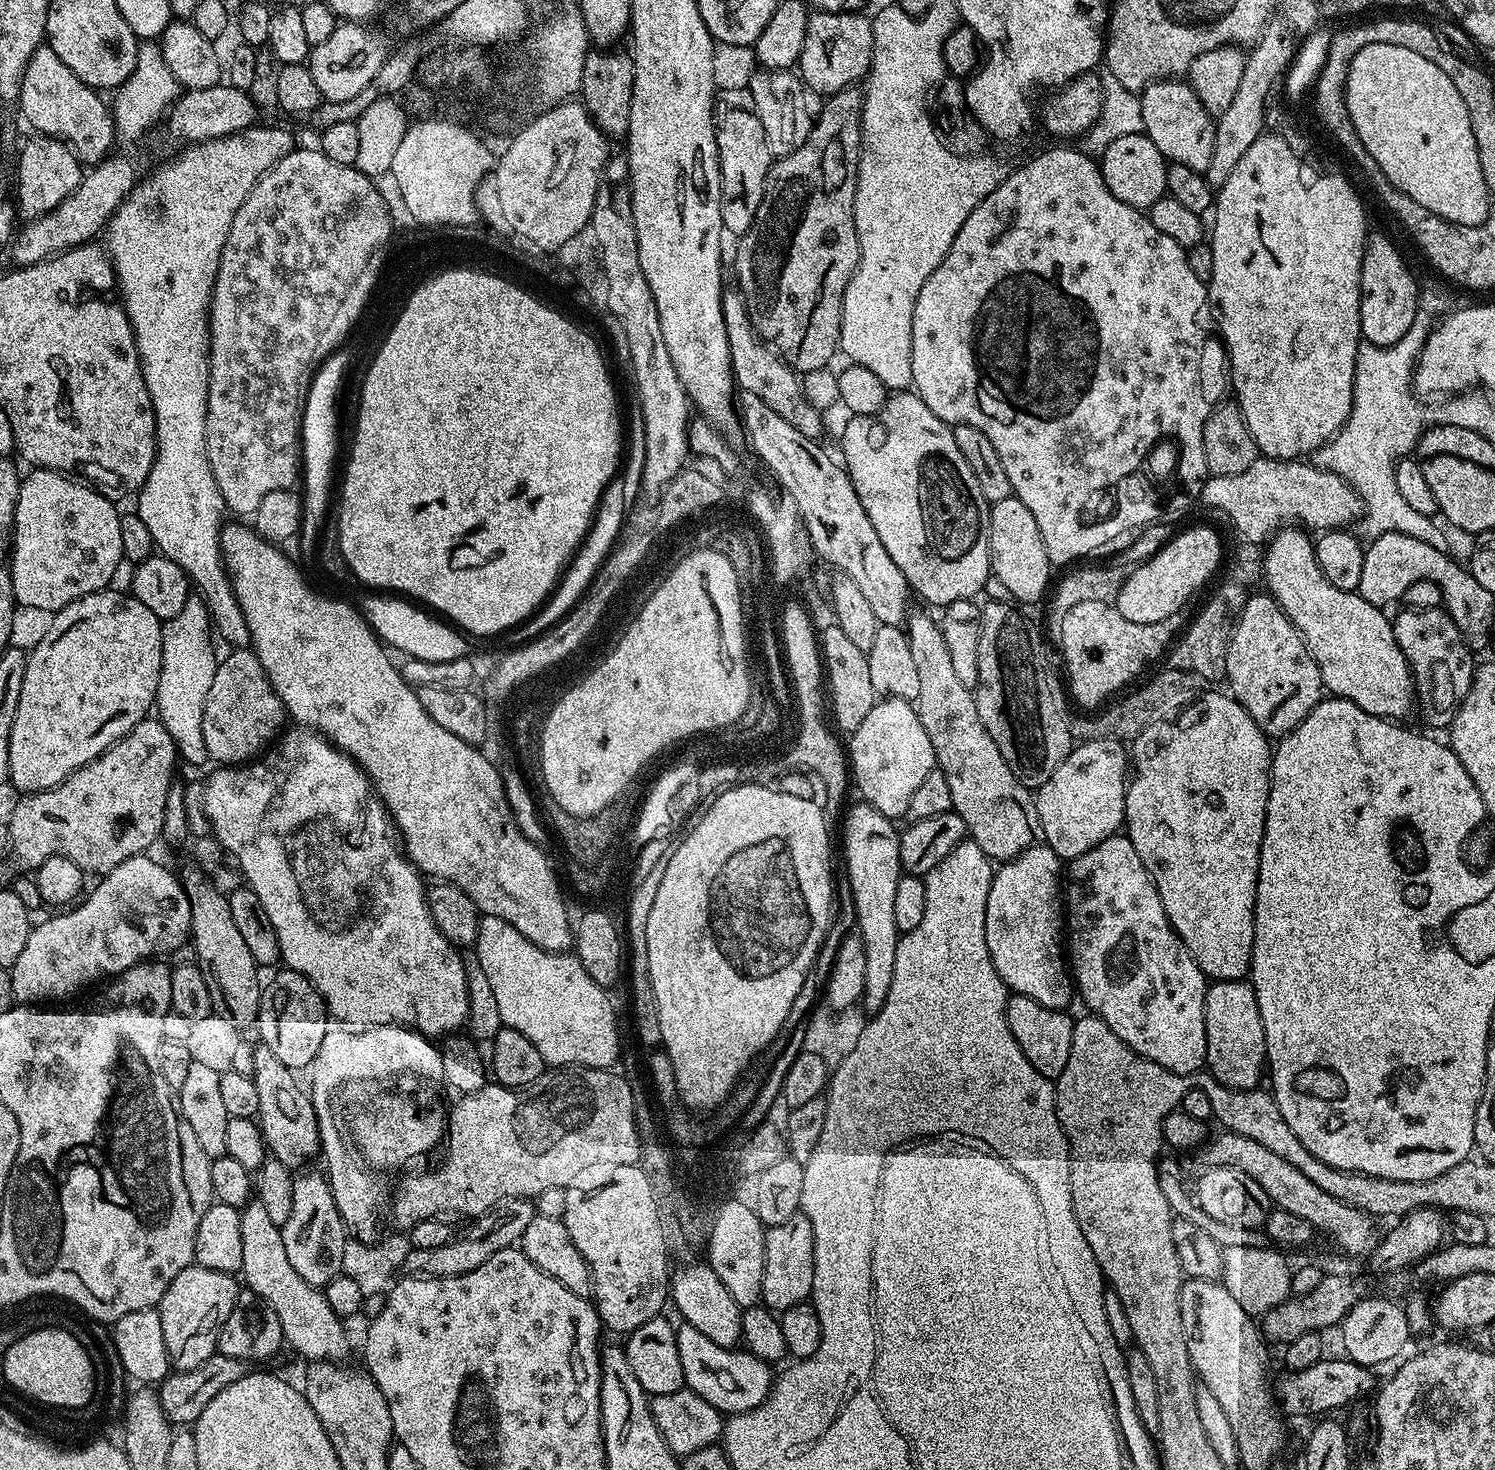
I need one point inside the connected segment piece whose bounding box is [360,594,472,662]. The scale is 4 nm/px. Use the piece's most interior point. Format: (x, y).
(398, 624)

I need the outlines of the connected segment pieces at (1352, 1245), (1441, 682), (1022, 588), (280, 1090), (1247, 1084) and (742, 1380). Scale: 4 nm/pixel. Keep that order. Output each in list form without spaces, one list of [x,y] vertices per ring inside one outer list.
[[[1224,1130],[1207,1141],[1209,1165],[1217,1164],[1218,1166],[1230,1166],[1250,1174],[1262,1190],[1272,1200],[1275,1207],[1282,1210],[1290,1210],[1290,1214],[1298,1214],[1298,1218],[1306,1218],[1306,1222],[1312,1224],[1317,1233],[1325,1232],[1338,1247],[1344,1252],[1349,1252],[1352,1256],[1367,1257],[1378,1241],[1376,1234],[1377,1221],[1369,1216],[1367,1212],[1358,1210],[1346,1202],[1338,1202],[1334,1194],[1326,1194],[1319,1186],[1314,1186],[1298,1166],[1290,1166],[1286,1158],[1274,1154],[1274,1150],[1266,1150],[1258,1142],[1253,1142],[1251,1138],[1246,1138],[1242,1134],[1234,1134]]]
[[[1405,607],[1403,611],[1394,616],[1392,629],[1402,654],[1412,668],[1419,707],[1420,704],[1424,707],[1434,727],[1447,729],[1472,685],[1473,649],[1469,648],[1458,626],[1443,607],[1430,610]]]
[[[1015,494],[1002,498],[1002,502],[991,505],[988,509],[988,549],[992,555],[991,575],[996,576],[1014,594],[1021,605],[1036,604],[1049,591],[1048,579],[1052,576],[1054,565],[1046,554],[1046,542],[1042,542],[1042,530],[1038,530],[1038,522],[1034,522],[1034,514]]]
[[[257,1043],[254,1047],[254,1070],[251,1078],[254,1087],[258,1089],[258,1110],[255,1119],[260,1125],[260,1132],[264,1135],[264,1147],[267,1155],[271,1159],[282,1162],[282,1166],[293,1170],[303,1169],[312,1159],[320,1156],[320,1135],[318,1134],[318,1118],[314,1114],[311,1095],[307,1091],[300,1089],[300,1084],[296,1081],[297,1073],[293,1069],[287,1068],[273,1052],[270,1046]]]
[[[1247,979],[1209,983],[1204,999],[1207,1071],[1231,1088],[1254,1088],[1266,1072],[1266,1038],[1258,998]]]
[[[681,1323],[676,1328],[676,1342],[686,1387],[694,1394],[698,1394],[698,1398],[706,1398],[706,1402],[710,1402],[710,1406],[714,1406],[721,1414],[749,1412],[768,1399],[768,1392],[774,1383],[773,1365],[769,1361],[759,1360],[753,1352],[747,1350],[718,1346],[718,1342],[710,1342],[706,1334],[701,1334],[699,1330],[694,1330],[694,1326],[686,1323]]]

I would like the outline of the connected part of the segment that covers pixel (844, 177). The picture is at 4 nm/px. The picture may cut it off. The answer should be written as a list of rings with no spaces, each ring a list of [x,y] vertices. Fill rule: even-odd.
[[[859,87],[844,88],[841,92],[827,97],[823,101],[820,112],[815,117],[810,134],[794,154],[773,159],[771,168],[768,169],[768,177],[764,183],[764,193],[762,202],[758,206],[758,214],[750,226],[748,233],[739,237],[740,249],[736,252],[736,280],[738,291],[744,298],[744,304],[748,307],[748,316],[752,319],[752,324],[756,327],[756,333],[765,344],[776,349],[784,361],[798,373],[806,373],[810,370],[827,368],[833,362],[832,359],[838,356],[840,347],[840,323],[842,322],[842,310],[844,309],[844,295],[846,286],[850,278],[856,272],[856,267],[860,261],[860,247],[858,246],[858,234],[854,226],[854,194],[856,193],[856,175],[860,165],[860,149],[862,147],[862,137],[860,135],[860,111],[864,105],[864,94]]]

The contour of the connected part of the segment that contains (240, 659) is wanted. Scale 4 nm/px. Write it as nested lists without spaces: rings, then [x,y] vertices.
[[[237,648],[227,654],[229,656],[225,660],[223,657],[217,663],[210,694],[206,694],[206,706],[202,710],[202,738],[206,742],[209,757],[213,761],[217,760],[215,762],[217,765],[240,766],[259,757],[277,739],[278,733],[285,727],[283,724],[284,720],[286,721],[286,713],[284,704],[273,690],[272,683],[268,681],[256,653],[248,648]]]

